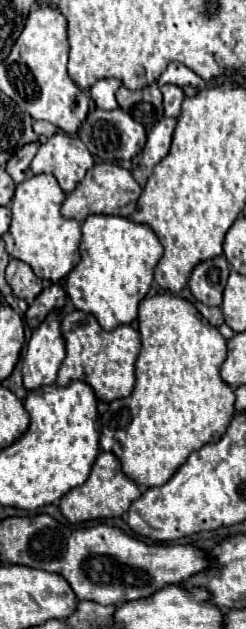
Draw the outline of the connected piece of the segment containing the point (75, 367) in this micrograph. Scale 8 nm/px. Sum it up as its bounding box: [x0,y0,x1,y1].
[55,311,141,403]

